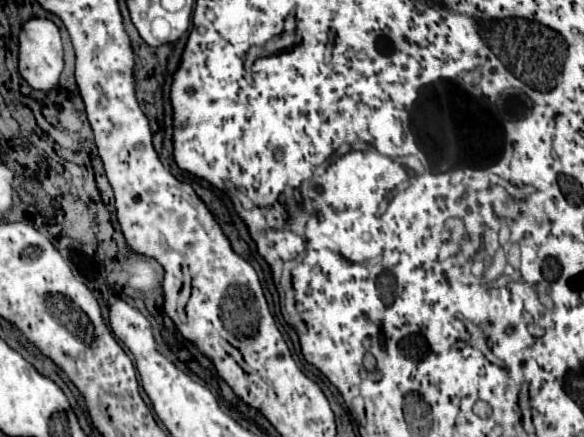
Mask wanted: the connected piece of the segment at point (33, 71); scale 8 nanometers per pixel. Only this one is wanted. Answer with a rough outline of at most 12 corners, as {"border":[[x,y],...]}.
{"border":[[31,18],[19,32],[19,74],[49,92],[63,70],[59,28]]}

